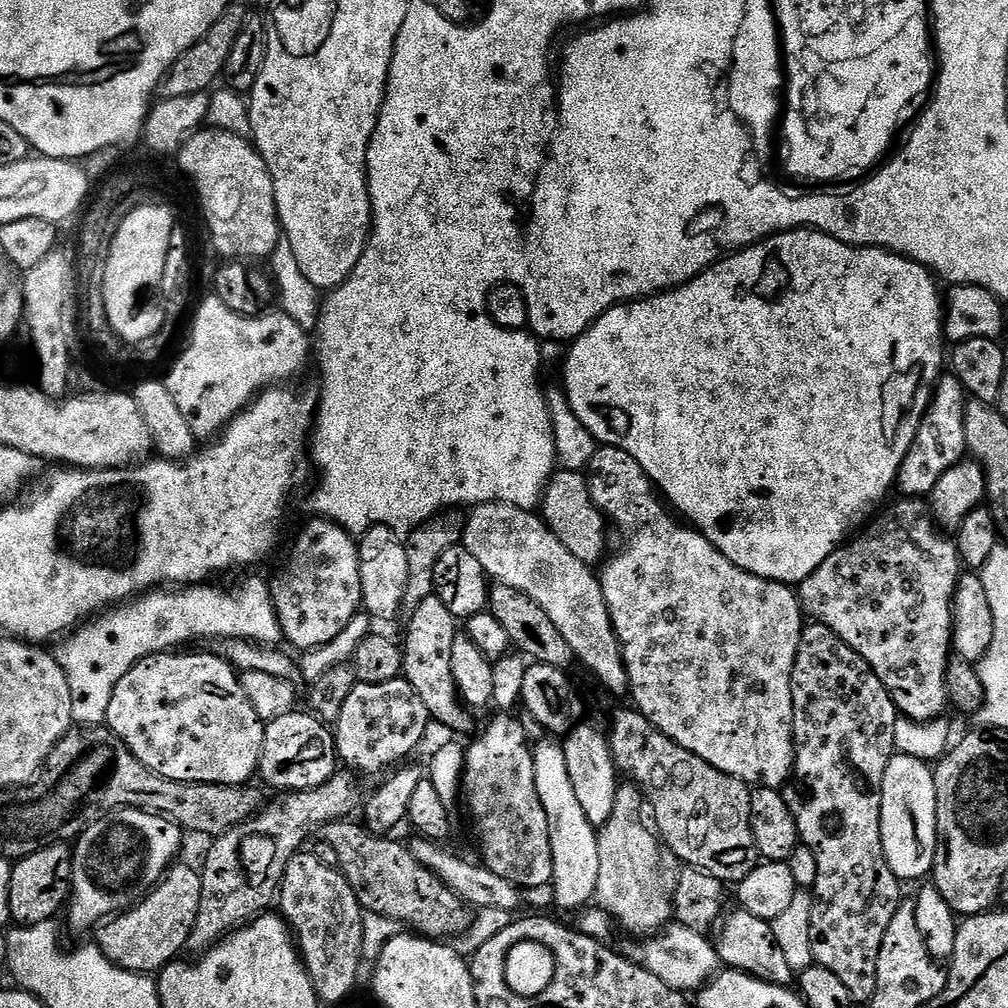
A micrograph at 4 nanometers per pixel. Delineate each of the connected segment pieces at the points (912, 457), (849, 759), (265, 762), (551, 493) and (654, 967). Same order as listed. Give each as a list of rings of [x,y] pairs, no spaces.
[[[955,374],[941,375],[932,394],[932,404],[922,418],[918,434],[902,462],[896,475],[895,487],[904,498],[924,498],[934,490],[938,478],[950,470],[950,466],[960,463],[968,452],[966,442],[966,410],[969,397],[962,382]]]
[[[812,622],[805,627],[800,645],[798,658],[794,662],[792,675],[792,697],[794,698],[794,742],[796,743],[796,765],[792,767],[791,783],[783,789],[784,801],[790,806],[790,814],[794,814],[794,822],[800,831],[800,839],[808,848],[814,850],[818,858],[818,878],[814,889],[813,917],[810,918],[810,939],[813,946],[813,958],[819,967],[830,970],[850,990],[853,1001],[857,1005],[867,1005],[874,998],[874,990],[878,990],[878,954],[882,950],[882,942],[886,938],[886,929],[900,908],[902,897],[900,888],[902,882],[890,870],[886,862],[886,854],[882,846],[880,819],[882,818],[882,778],[886,778],[886,766],[892,760],[896,747],[894,746],[894,722],[898,719],[896,703],[890,698],[886,686],[874,674],[872,667],[851,648],[841,636],[834,634],[825,624]]]
[[[294,710],[282,718],[267,721],[260,755],[259,779],[264,779],[272,788],[280,788],[281,793],[305,792],[311,788],[322,786],[331,776],[338,771],[338,757],[336,754],[336,738],[333,729],[324,721],[316,719],[307,711]]]
[[[560,470],[553,475],[543,494],[542,519],[562,542],[562,546],[566,546],[566,550],[570,550],[570,554],[574,554],[574,558],[578,558],[583,564],[596,566],[605,559],[609,551],[609,525],[604,513],[600,512],[592,501],[588,489],[588,476],[583,471]]]
[[[673,923],[641,944],[644,945],[634,955],[635,963],[654,974],[654,978],[662,978],[666,986],[685,994],[692,994],[703,988],[722,968],[715,943],[705,933],[695,932],[678,923]]]

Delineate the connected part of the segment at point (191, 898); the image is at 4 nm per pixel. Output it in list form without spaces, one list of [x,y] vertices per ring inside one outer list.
[[[173,863],[165,872],[164,879],[139,904],[103,921],[95,929],[95,947],[100,948],[102,954],[106,954],[106,958],[110,958],[110,962],[114,962],[122,970],[156,974],[167,964],[173,963],[179,957],[176,955],[180,951],[183,953],[187,949],[188,939],[194,930],[194,918],[198,918],[198,910],[202,902],[202,878],[195,867],[192,869],[190,865],[180,863]]]

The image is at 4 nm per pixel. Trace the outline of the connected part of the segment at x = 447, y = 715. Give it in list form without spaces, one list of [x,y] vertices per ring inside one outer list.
[[[433,594],[426,597],[407,619],[408,633],[402,639],[403,679],[414,686],[418,698],[422,698],[422,706],[426,706],[429,717],[435,723],[437,720],[456,732],[471,733],[473,713],[465,707],[456,691],[454,666],[450,666],[450,654],[454,651],[454,638],[458,634],[457,617],[452,616],[450,610],[446,610],[443,602]]]

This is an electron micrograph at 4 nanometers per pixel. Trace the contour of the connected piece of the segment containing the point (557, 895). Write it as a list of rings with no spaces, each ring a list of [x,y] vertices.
[[[559,743],[535,745],[532,757],[534,758],[534,786],[538,786],[538,798],[542,802],[542,810],[546,810],[546,822],[550,826],[550,850],[554,862],[550,893],[552,892],[558,907],[575,913],[577,910],[587,909],[593,903],[596,894],[598,866],[600,865],[598,862],[598,842],[600,841],[598,830],[586,818],[586,813],[582,811],[578,797],[574,794],[574,782],[570,782],[570,770],[566,770],[566,754],[563,747]]]

